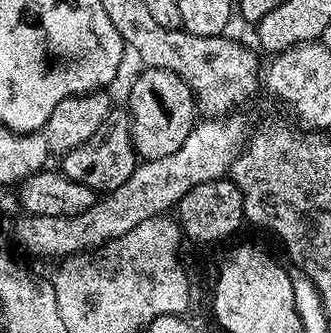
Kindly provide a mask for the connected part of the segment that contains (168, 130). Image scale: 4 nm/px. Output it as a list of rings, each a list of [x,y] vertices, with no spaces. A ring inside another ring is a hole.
[[[145,67],[137,75],[137,80],[129,87],[129,132],[133,150],[142,160],[171,157],[191,133],[198,122],[197,103],[193,100],[191,89],[175,73],[167,69]]]

